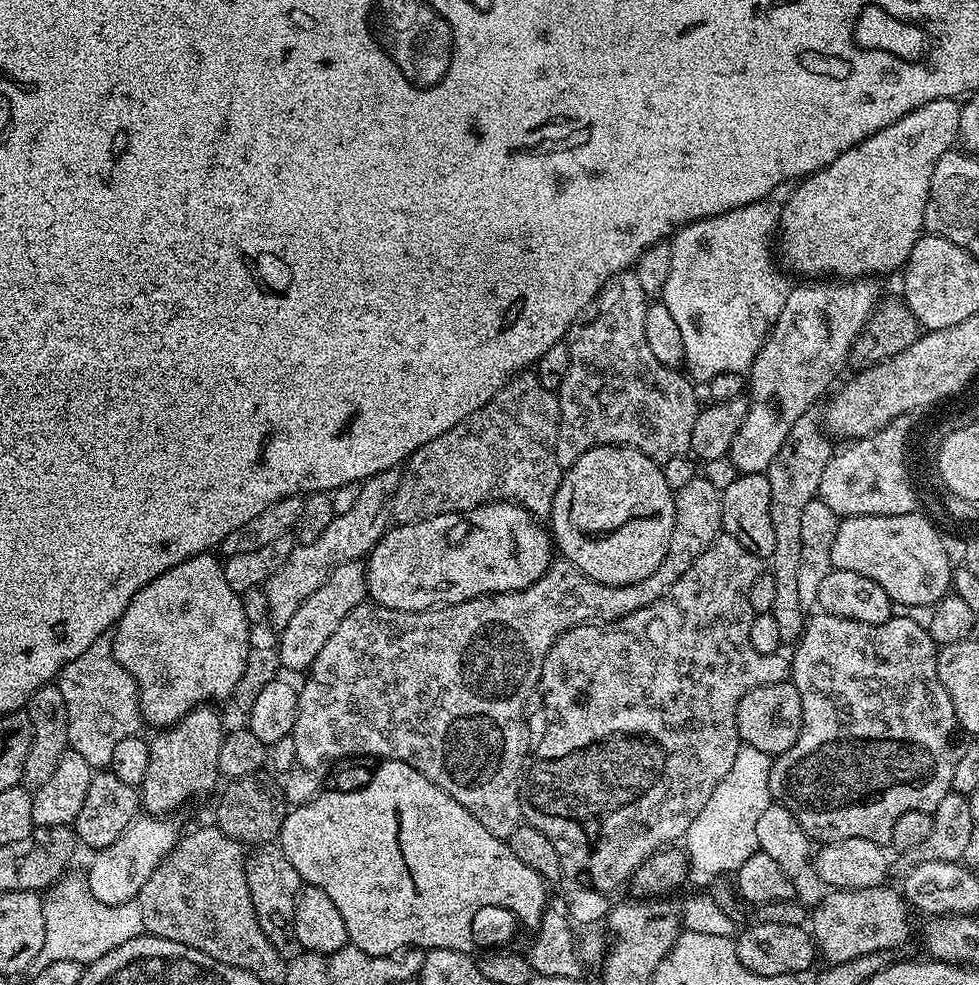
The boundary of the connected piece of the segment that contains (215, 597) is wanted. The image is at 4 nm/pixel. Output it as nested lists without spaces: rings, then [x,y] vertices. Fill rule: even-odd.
[[[212,554],[178,562],[178,566],[166,570],[166,574],[158,574],[158,578],[134,594],[130,606],[126,606],[111,633],[112,649],[114,658],[118,658],[134,678],[145,725],[153,724],[153,729],[163,730],[205,702],[227,701],[231,697],[234,686],[238,686],[238,678],[242,678],[242,670],[246,668],[250,647],[250,623],[241,597],[241,593],[230,590],[223,563]]]

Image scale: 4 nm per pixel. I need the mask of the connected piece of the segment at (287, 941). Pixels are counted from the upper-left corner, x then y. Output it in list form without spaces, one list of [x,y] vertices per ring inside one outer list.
[[[275,843],[261,844],[253,847],[244,857],[246,866],[246,886],[250,886],[250,902],[254,902],[254,914],[258,914],[258,926],[262,926],[262,934],[270,938],[270,946],[282,954],[284,960],[298,958],[302,951],[298,942],[298,934],[294,934],[294,906],[302,887],[302,878],[294,866],[290,866],[290,858]]]

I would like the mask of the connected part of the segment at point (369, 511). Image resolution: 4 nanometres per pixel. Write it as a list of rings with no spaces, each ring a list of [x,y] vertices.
[[[399,467],[390,470],[382,470],[374,474],[369,480],[363,481],[359,485],[358,495],[354,506],[345,512],[336,512],[333,520],[326,530],[318,535],[309,544],[297,543],[296,549],[282,562],[282,566],[273,576],[268,579],[267,584],[263,585],[262,591],[265,601],[268,603],[267,623],[272,623],[276,630],[284,628],[286,622],[298,611],[298,606],[326,582],[326,578],[342,562],[351,560],[363,561],[372,547],[384,537],[393,523],[392,503],[394,494],[398,494],[400,485],[401,469]]]

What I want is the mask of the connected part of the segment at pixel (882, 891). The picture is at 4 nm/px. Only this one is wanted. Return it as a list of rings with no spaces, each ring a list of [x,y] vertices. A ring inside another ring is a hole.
[[[879,884],[873,888],[841,888],[839,890],[825,891],[820,905],[810,912],[810,931],[812,939],[816,941],[816,950],[821,957],[825,956],[828,964],[841,964],[850,962],[850,958],[862,958],[862,954],[874,954],[875,952],[891,953],[892,948],[900,948],[908,940],[908,935],[913,935],[914,924],[908,921],[910,905],[899,891]]]

